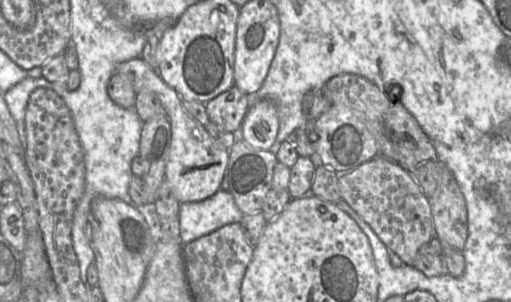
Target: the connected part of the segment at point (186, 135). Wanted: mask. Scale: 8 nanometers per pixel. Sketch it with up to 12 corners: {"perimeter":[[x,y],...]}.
{"perimeter":[[140,57],[116,72],[165,109],[165,181],[180,203],[213,196],[229,150]]}

